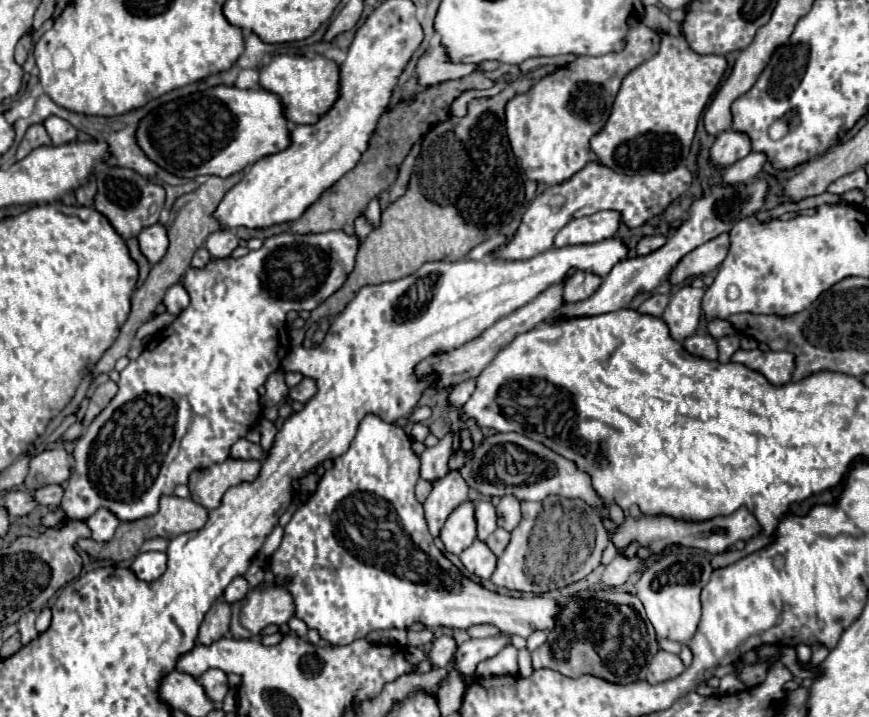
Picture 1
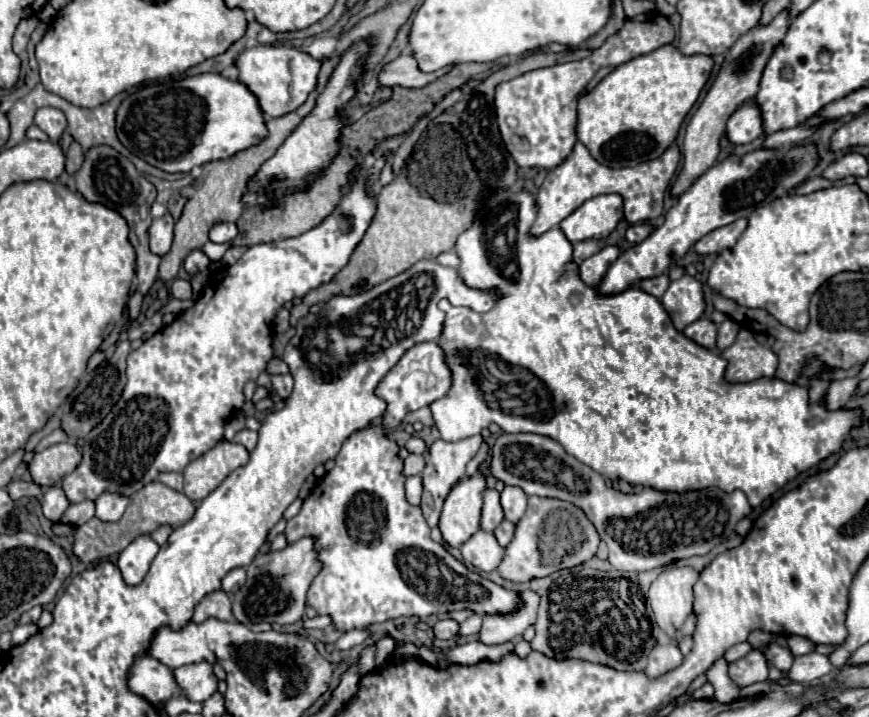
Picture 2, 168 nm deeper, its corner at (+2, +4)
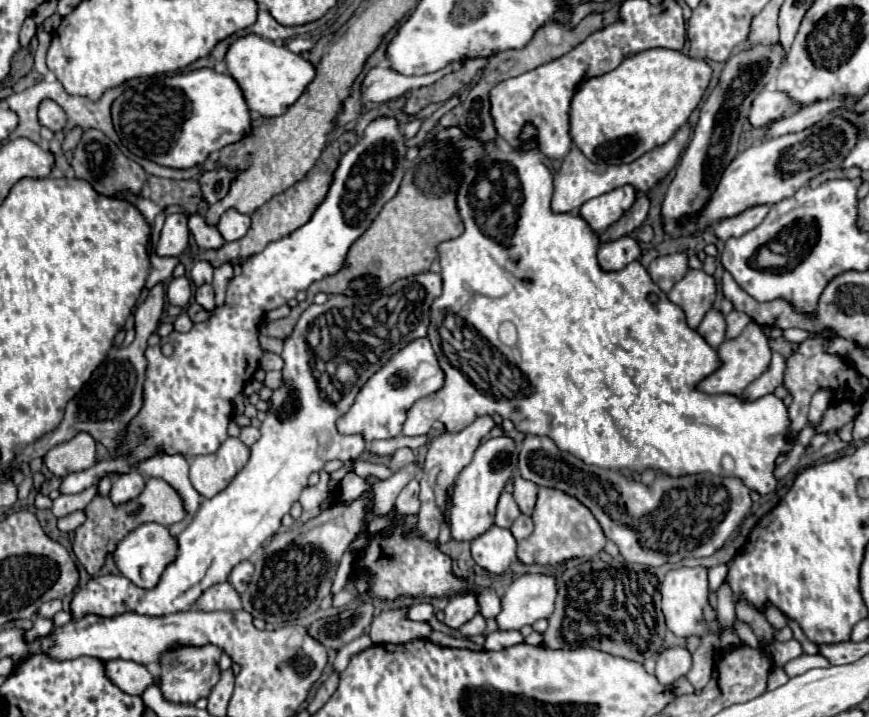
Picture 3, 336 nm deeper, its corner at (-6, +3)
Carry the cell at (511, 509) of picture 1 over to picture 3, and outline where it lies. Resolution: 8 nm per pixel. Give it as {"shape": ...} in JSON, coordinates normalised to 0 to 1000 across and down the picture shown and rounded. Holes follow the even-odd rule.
{"shape":[[[597,661],[593,664],[593,686],[590,686],[590,695],[597,706],[597,711],[606,720],[611,720],[613,709],[616,709],[616,697],[618,697],[618,675],[609,675],[609,669],[600,667]]]}

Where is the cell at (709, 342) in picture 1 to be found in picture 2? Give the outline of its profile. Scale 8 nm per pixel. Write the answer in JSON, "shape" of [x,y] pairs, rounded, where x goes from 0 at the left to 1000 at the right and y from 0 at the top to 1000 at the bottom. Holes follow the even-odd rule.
{"shape":[[[804,445],[800,450],[795,450],[793,456],[788,456],[786,462],[793,473],[797,473],[802,481],[823,490],[823,473],[825,473],[825,453],[816,445]]]}

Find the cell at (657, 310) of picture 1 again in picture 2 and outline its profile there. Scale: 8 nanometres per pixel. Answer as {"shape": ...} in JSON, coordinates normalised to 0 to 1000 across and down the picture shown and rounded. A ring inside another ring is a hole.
{"shape":[[[761,384],[761,386],[754,386],[754,389],[747,389],[747,392],[738,392],[735,395],[735,403],[761,417],[761,411],[768,406],[770,400],[770,386],[768,384]]]}

